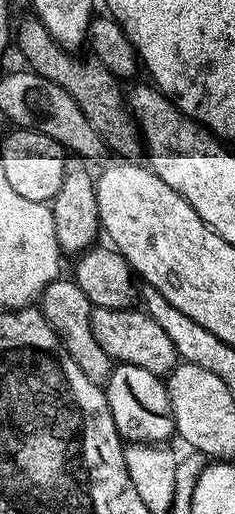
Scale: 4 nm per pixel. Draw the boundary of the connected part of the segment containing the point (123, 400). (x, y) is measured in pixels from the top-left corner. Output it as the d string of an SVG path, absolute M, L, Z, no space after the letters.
M122 363L111 368L106 384L108 408L114 417L114 425L125 440L137 443L163 444L173 438L176 422L165 380L140 369L138 365Z

